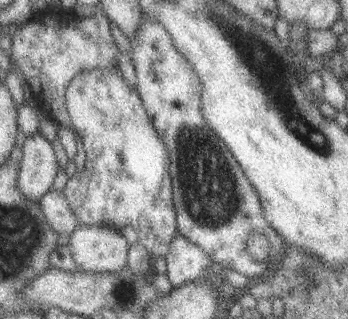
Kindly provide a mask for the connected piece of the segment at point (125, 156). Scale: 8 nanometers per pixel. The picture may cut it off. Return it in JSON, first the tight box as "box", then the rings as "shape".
{"box":[62,68,177,259],"shape":[[[92,68],[79,72],[68,82],[64,109],[69,117],[71,130],[82,144],[85,159],[83,168],[67,178],[62,193],[69,201],[77,225],[113,227],[120,233],[128,227],[135,231],[136,241],[153,259],[163,258],[171,239],[177,234],[168,153],[142,107],[137,91],[128,87],[122,79],[119,70]]]}

